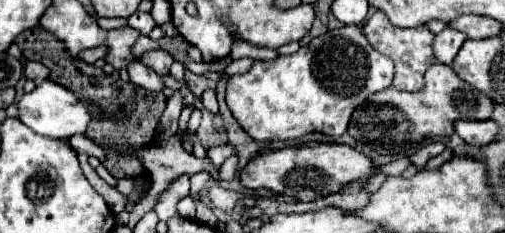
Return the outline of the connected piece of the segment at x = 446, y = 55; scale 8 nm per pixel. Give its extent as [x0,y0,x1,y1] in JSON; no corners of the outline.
[433,28,467,64]

